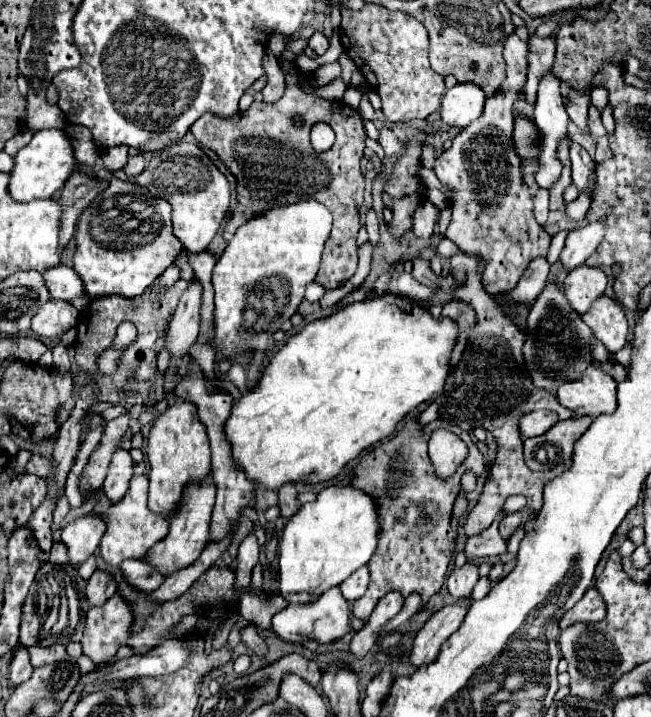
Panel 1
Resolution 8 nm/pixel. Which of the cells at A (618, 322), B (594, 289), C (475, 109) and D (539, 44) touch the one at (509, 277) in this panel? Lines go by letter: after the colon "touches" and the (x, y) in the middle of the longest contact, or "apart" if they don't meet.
A: apart
B: apart
C: touches (480, 114)
D: touches (528, 65)

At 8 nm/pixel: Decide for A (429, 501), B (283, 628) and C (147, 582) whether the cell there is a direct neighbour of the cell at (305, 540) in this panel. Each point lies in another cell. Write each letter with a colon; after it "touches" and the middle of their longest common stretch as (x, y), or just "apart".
A: touches (379, 514)
B: touches (315, 597)
C: apart

